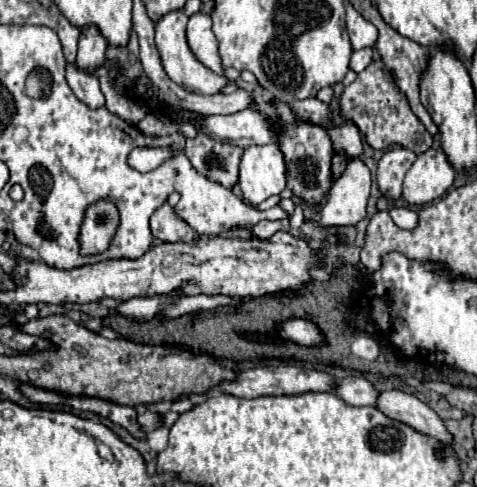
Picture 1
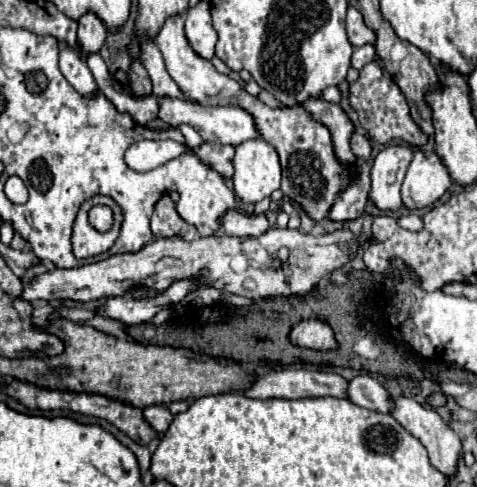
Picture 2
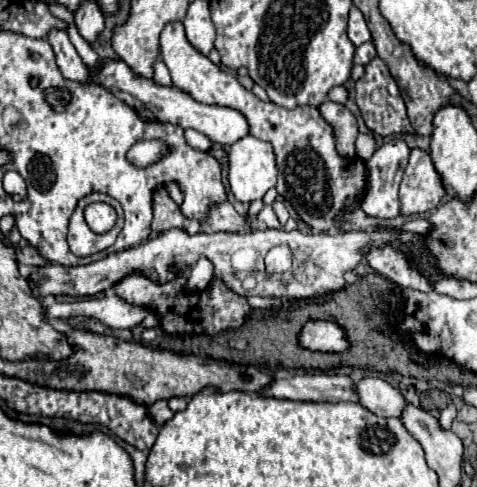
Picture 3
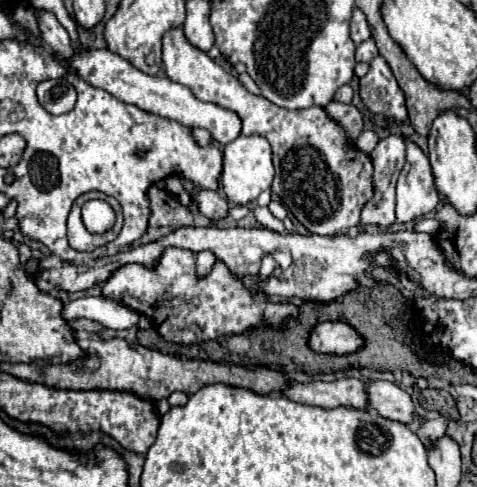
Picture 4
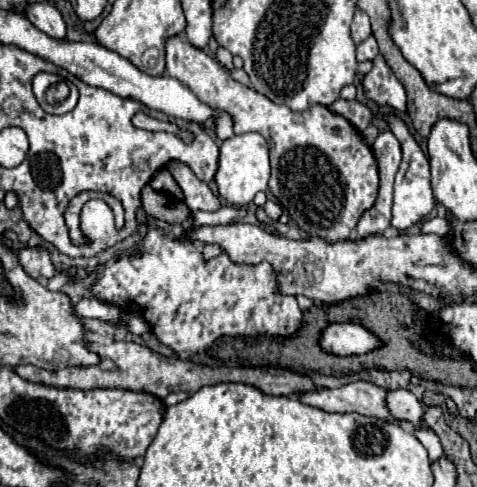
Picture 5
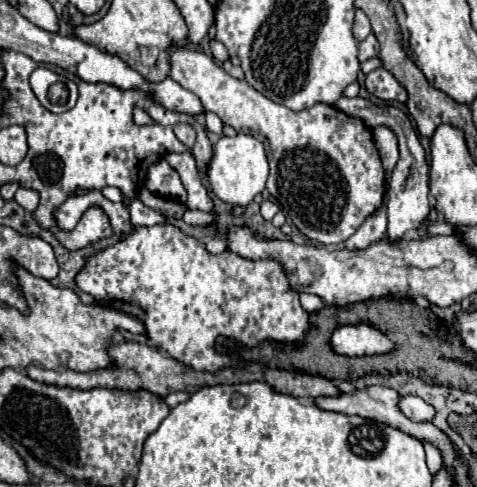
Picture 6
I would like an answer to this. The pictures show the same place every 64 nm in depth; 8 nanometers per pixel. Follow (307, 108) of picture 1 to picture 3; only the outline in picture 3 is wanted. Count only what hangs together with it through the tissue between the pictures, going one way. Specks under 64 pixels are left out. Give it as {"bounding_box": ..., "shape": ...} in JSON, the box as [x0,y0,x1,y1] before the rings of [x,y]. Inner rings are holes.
{"bounding_box":[318,100,358,158],"shape":[[[328,100],[324,104],[320,104],[318,110],[320,110],[322,118],[334,128],[338,154],[344,158],[352,158],[354,156],[354,140],[358,136],[356,118],[352,116],[352,112],[348,108],[344,108],[342,104],[328,102]]]}

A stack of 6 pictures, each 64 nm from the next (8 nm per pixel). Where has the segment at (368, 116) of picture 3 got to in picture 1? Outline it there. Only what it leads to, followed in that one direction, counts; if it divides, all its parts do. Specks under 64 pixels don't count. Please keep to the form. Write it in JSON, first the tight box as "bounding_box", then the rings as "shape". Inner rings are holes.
{"bounding_box":[340,62,434,154],"shape":[[[372,62],[350,86],[344,88],[340,96],[340,116],[352,120],[364,134],[364,142],[374,150],[386,150],[398,144],[416,154],[424,154],[434,142],[418,116],[410,110],[406,96],[398,90],[392,74],[384,70],[382,62]]]}

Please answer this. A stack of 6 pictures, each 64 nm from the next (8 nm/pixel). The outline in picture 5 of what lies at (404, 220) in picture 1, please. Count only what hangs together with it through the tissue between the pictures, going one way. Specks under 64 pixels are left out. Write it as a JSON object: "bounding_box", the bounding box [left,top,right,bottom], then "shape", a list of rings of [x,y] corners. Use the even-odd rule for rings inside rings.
{"bounding_box":[422,218,450,236],"shape":[[[428,218],[422,222],[422,232],[430,232],[430,234],[440,234],[444,236],[450,230],[450,222],[446,218]]]}

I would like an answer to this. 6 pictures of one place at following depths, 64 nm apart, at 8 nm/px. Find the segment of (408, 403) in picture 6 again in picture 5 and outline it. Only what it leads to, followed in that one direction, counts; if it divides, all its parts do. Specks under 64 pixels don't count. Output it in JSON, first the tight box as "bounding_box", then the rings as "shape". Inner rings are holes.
{"bounding_box":[386,390,424,422],"shape":[[[386,390],[386,406],[394,420],[402,422],[420,422],[424,406],[418,398],[408,390]]]}

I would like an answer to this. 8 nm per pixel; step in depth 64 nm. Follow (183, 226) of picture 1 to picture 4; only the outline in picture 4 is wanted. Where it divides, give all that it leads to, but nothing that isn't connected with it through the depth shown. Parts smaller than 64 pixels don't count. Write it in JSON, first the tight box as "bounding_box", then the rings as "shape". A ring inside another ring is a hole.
{"bounding_box":[148,186,196,228],"shape":[[[152,186],[148,190],[150,198],[150,226],[160,228],[160,226],[170,226],[170,228],[180,228],[180,226],[196,226],[194,216],[188,212],[186,206],[180,206],[178,200],[170,194],[166,194],[162,188]]]}

